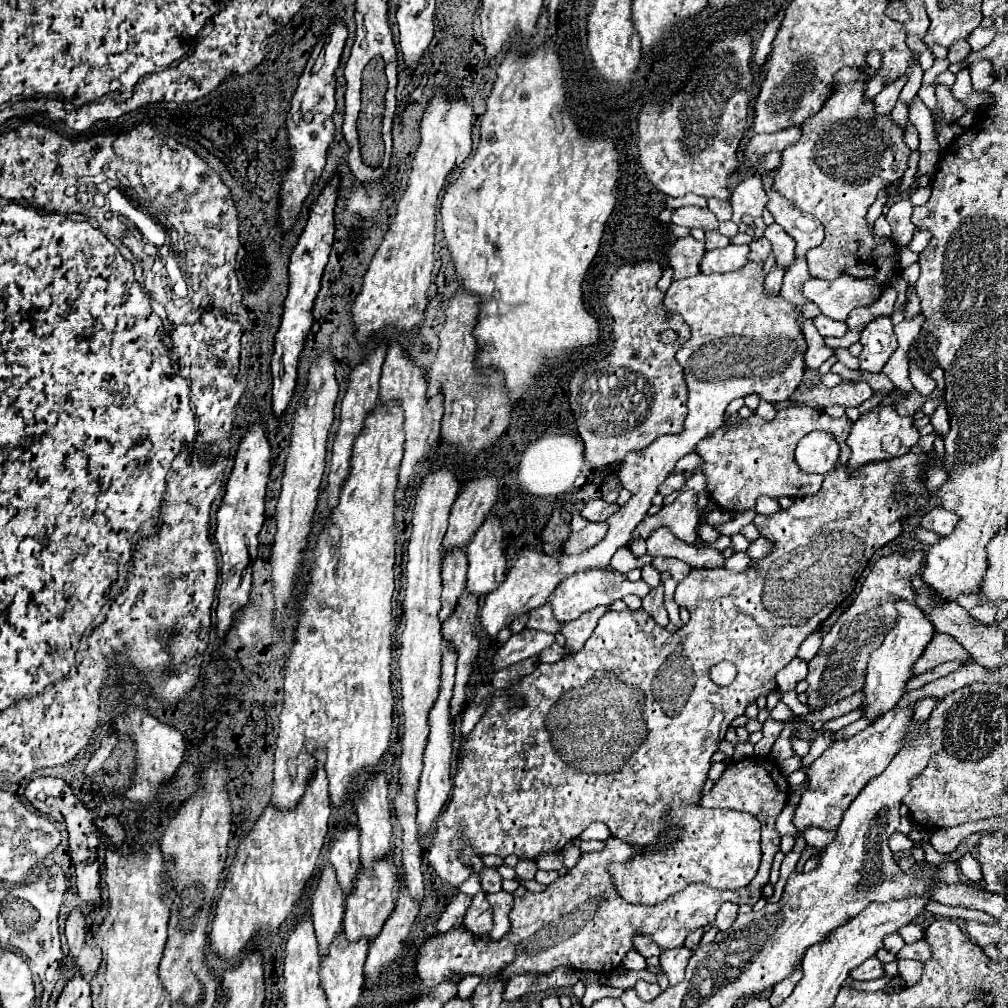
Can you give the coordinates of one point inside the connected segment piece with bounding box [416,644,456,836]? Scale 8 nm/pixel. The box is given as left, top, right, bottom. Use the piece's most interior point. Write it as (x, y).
(435, 786)

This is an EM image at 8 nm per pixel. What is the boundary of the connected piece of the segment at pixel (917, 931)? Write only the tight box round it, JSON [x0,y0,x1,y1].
[898,924,924,944]

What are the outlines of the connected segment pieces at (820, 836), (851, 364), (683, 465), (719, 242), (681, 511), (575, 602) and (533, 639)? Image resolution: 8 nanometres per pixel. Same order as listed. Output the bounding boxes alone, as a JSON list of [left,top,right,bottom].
[[804,828,836,850],[834,348,860,370],[672,451,702,473],[706,230,728,250],[630,490,700,544],[550,570,650,622],[492,628,554,672]]

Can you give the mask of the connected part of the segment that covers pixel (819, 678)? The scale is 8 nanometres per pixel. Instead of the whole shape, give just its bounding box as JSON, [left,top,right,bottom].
[808,550,924,710]

